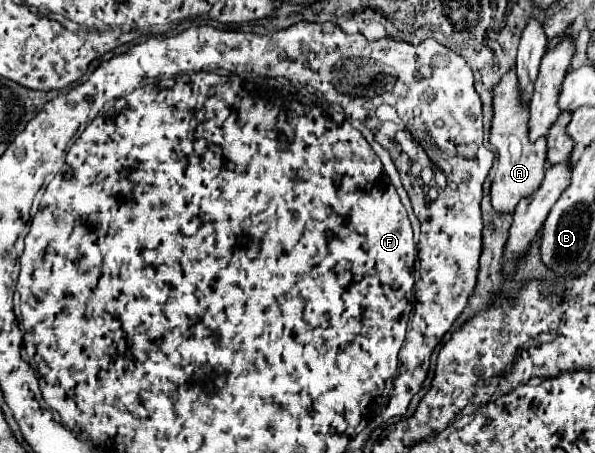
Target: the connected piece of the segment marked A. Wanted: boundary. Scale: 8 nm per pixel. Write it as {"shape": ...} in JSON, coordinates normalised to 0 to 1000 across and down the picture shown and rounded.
{"shape":[[[862,150],[839,177],[829,194],[829,274],[825,274],[825,318],[835,336],[835,380],[825,406],[825,446],[835,468],[862,468],[869,446],[889,428],[896,428],[916,384],[916,344],[919,318],[916,305],[903,313],[889,313],[886,300],[886,265],[889,238],[876,238],[869,221],[869,168],[862,168]]]}

